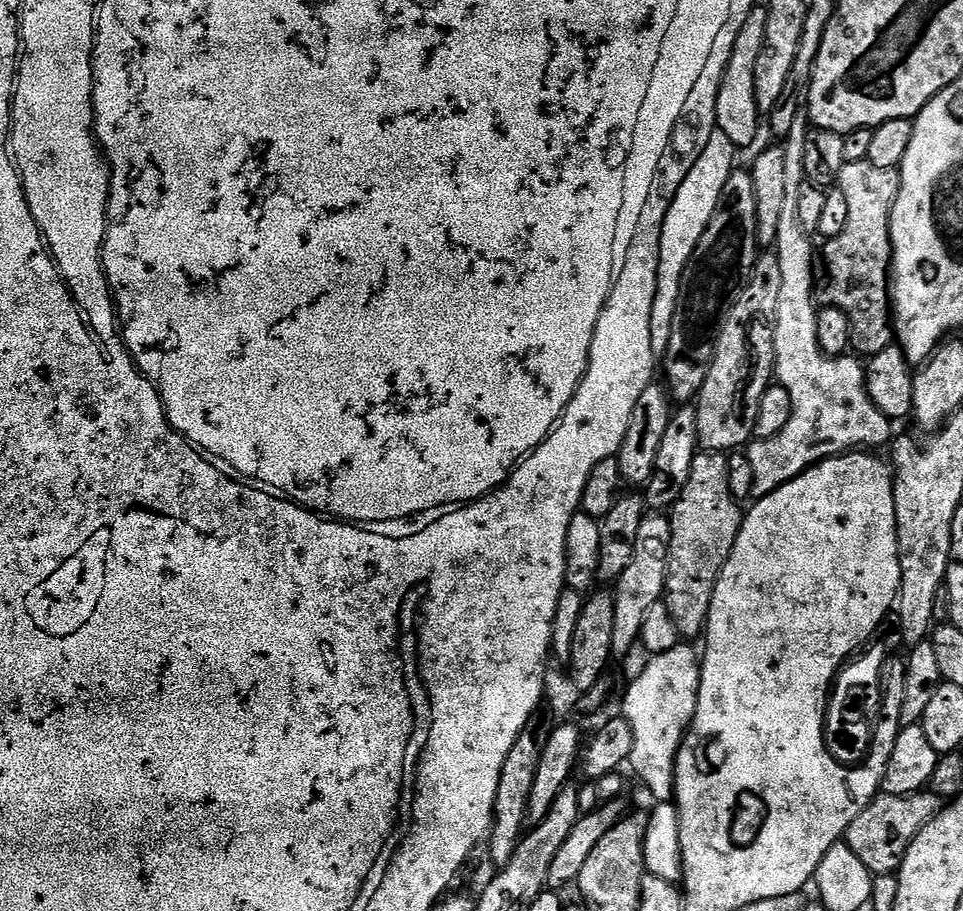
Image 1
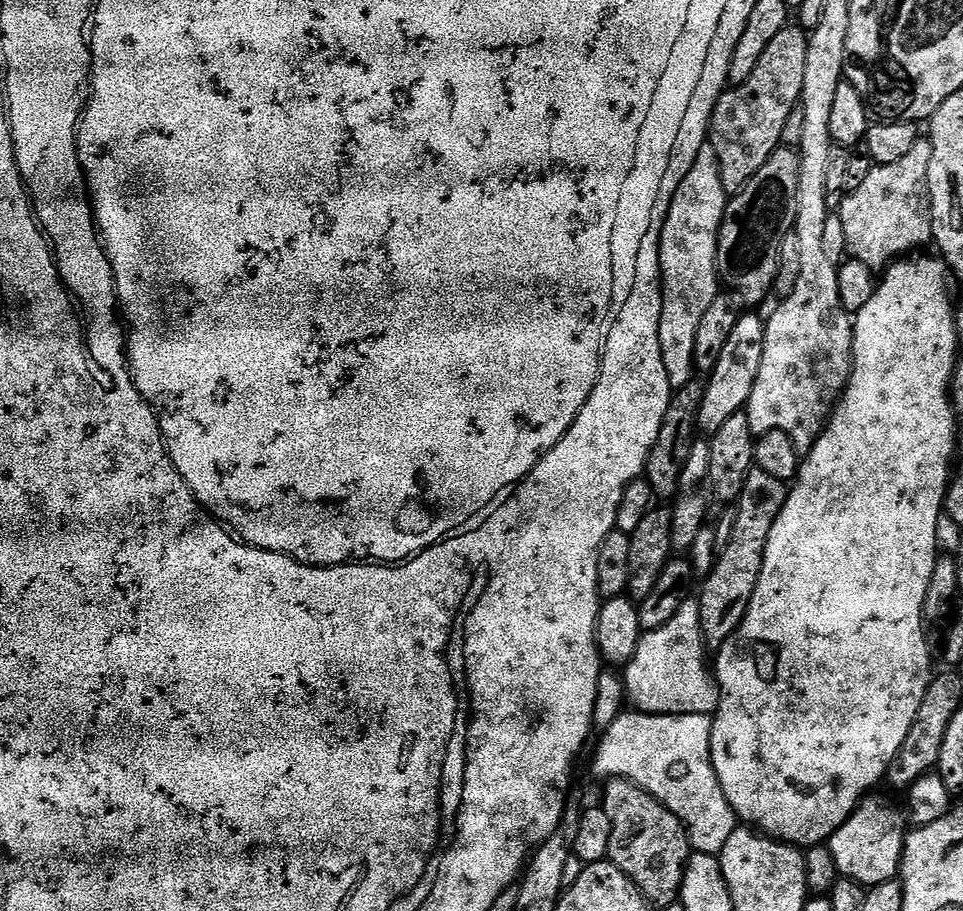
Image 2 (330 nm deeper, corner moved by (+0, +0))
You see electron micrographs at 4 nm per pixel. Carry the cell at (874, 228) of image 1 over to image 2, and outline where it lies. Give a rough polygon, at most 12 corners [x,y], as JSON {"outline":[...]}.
{"outline":[[930,144],[876,164],[838,206],[867,268],[931,245]]}

